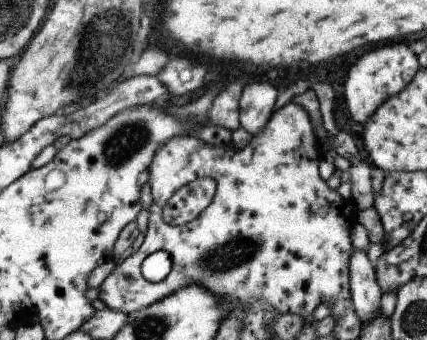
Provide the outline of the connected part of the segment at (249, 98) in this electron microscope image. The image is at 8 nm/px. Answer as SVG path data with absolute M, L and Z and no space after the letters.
M249 83L240 99L242 128L253 137L262 133L276 110L279 93L271 83Z

